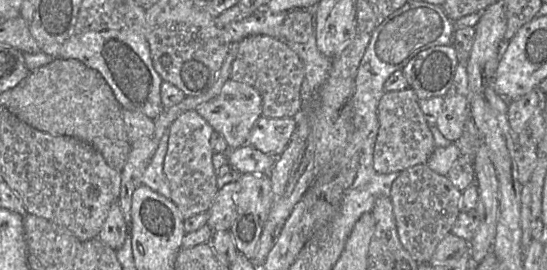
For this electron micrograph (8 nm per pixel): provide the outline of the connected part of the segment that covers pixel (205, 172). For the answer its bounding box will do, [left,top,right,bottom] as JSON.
[163,110,219,220]

